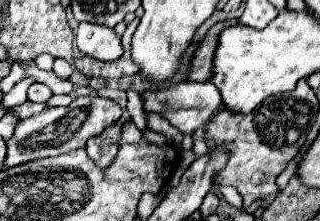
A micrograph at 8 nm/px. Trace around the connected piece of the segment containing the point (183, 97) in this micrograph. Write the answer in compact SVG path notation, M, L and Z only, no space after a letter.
M182 81L182 83L170 85L168 89L144 93L142 97L144 97L144 109L146 111L164 115L174 127L184 133L182 142L184 150L193 148L192 132L197 128L204 127L208 123L208 119L212 119L212 115L216 115L216 111L222 109L222 95L220 95L218 87L214 87L212 81L204 81L204 83Z

